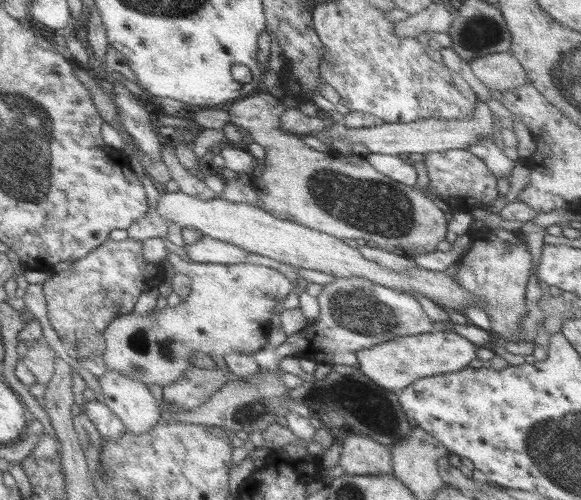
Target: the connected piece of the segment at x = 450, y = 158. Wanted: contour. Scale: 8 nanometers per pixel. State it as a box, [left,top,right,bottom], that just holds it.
[422,149,498,214]

